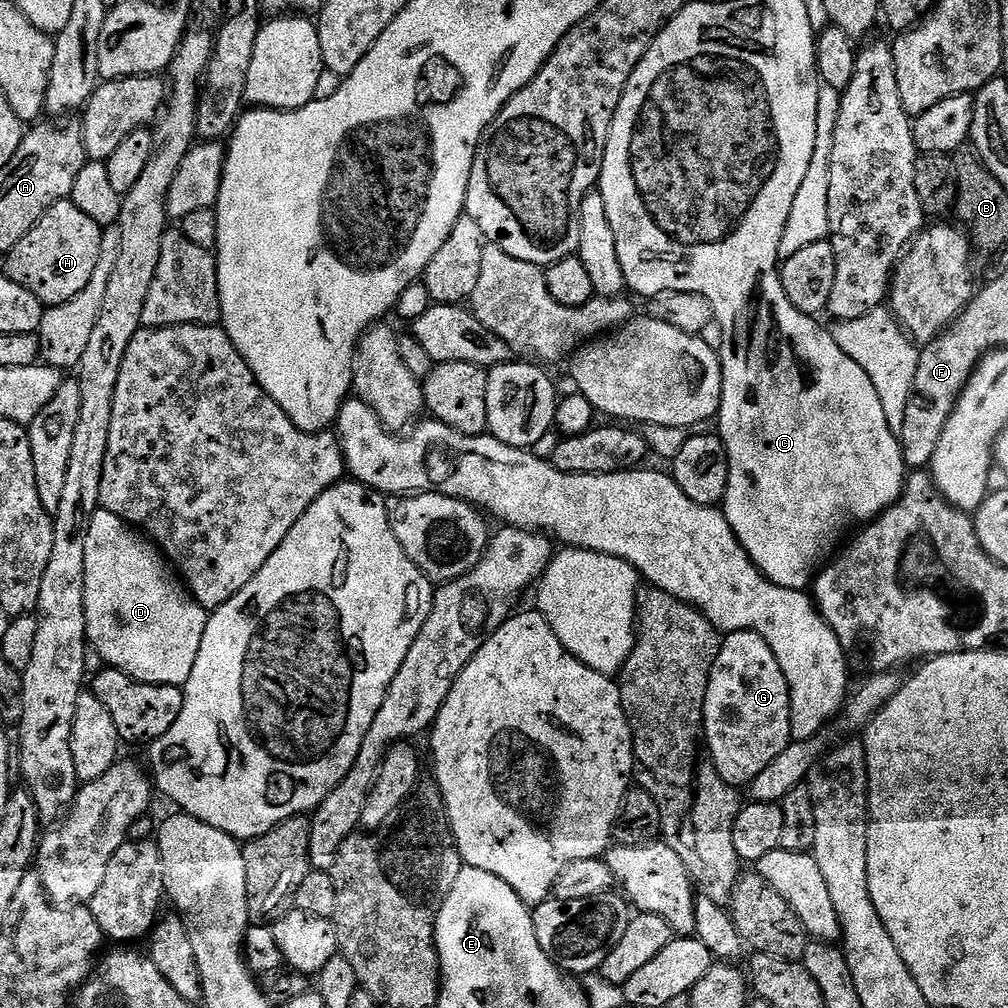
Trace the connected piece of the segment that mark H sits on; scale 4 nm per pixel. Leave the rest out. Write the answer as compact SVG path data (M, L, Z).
M72 199L60 200L3 257L3 275L10 278L10 282L18 282L34 294L45 306L70 302L74 294L82 294L86 290L86 282L94 274L94 266L98 266L98 258L102 254L102 238L104 229L94 218L82 214L78 206L74 206Z

